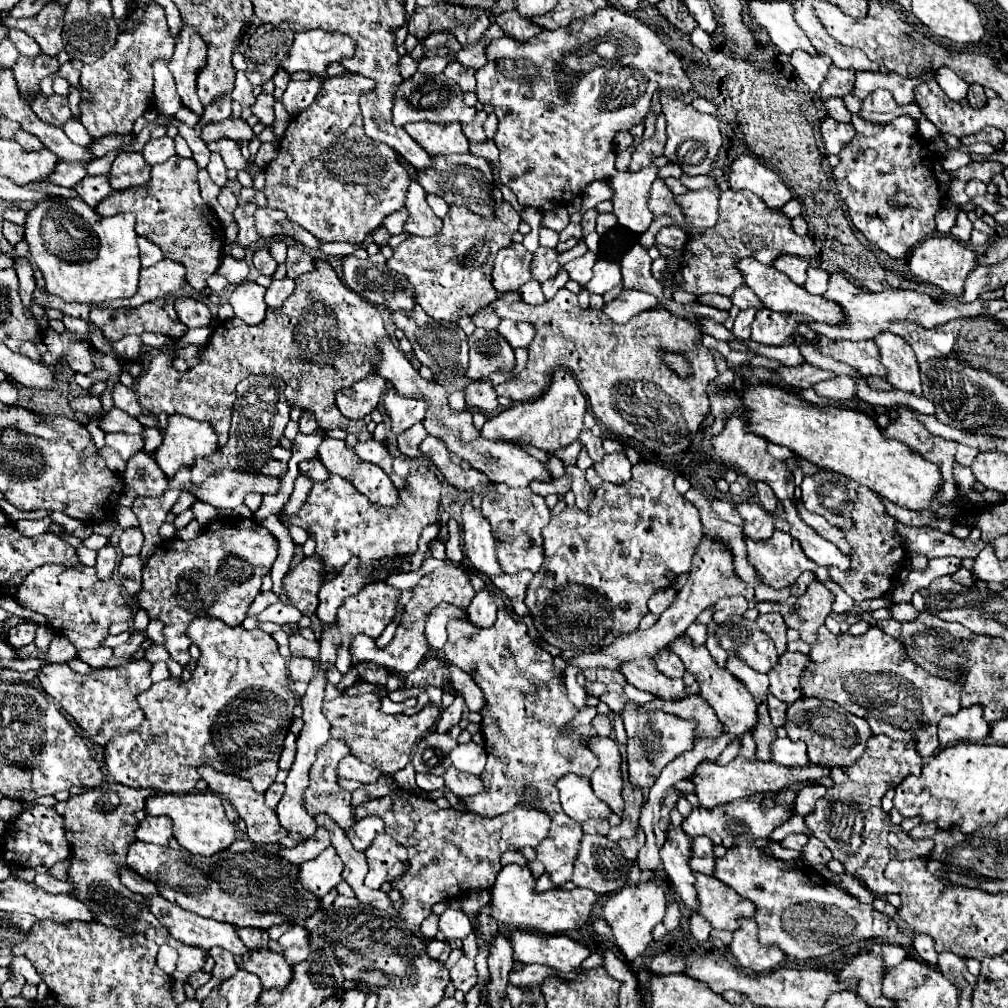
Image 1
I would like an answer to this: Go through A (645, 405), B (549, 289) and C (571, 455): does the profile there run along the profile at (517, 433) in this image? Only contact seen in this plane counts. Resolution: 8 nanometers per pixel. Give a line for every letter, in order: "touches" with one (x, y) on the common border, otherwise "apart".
A: touches (551, 379)
B: apart
C: touches (565, 447)

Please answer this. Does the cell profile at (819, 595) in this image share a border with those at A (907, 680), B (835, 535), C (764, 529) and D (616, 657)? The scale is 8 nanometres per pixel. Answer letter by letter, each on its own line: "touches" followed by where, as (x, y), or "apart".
A: touches (817, 635)
B: apart
C: apart
D: touches (798, 596)

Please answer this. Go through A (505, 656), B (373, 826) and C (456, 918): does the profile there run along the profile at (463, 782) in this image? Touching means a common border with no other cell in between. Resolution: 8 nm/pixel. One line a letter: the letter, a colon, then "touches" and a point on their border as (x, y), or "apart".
A: touches (477, 793)
B: apart
C: apart

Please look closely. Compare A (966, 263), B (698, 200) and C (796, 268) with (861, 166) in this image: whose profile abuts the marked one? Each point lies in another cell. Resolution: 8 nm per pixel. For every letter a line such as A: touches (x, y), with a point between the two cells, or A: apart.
A: touches (920, 242)
B: apart
C: apart

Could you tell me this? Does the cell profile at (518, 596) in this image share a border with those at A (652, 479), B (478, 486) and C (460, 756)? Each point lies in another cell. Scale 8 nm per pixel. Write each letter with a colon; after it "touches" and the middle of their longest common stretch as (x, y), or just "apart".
A: touches (525, 594)
B: touches (519, 571)
C: apart

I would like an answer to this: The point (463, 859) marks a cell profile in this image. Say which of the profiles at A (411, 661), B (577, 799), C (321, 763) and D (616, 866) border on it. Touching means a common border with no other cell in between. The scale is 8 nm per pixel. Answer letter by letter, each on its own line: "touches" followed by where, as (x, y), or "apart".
A: apart
B: apart
C: touches (353, 813)
D: apart

